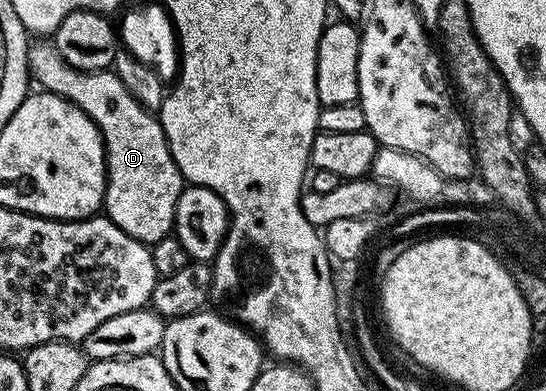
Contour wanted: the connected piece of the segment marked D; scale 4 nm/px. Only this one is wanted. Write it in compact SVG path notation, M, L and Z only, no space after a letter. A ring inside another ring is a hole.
M33 44L28 51L28 68L41 90L57 93L74 103L92 122L104 140L104 158L108 168L108 182L104 188L103 212L126 235L146 246L157 245L174 229L174 215L178 195L186 187L184 176L178 171L170 155L168 140L159 116L146 110L118 79L114 71L83 73L66 63L58 55L55 44Z

